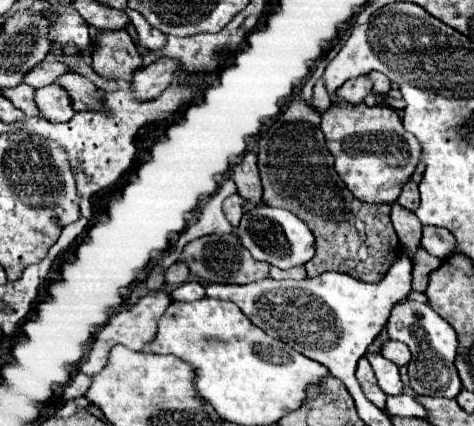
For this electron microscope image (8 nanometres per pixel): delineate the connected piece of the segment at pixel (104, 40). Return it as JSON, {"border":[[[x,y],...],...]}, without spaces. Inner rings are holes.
{"border":[[[125,29],[101,31],[95,35],[95,49],[91,55],[93,69],[105,79],[121,79],[131,83],[135,71],[143,69],[141,53]]]}

